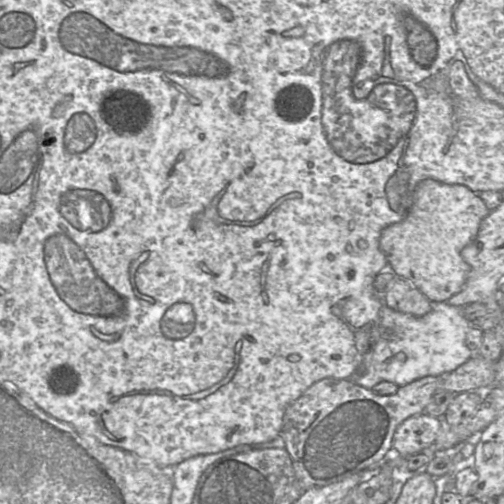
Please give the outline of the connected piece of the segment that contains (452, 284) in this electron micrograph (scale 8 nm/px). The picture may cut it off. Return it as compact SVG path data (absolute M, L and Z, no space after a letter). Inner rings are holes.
M421 181L406 217L381 232L379 245L386 256L387 269L411 282L430 302L448 301L463 289L470 273L461 251L475 238L489 212L480 197L464 185Z

